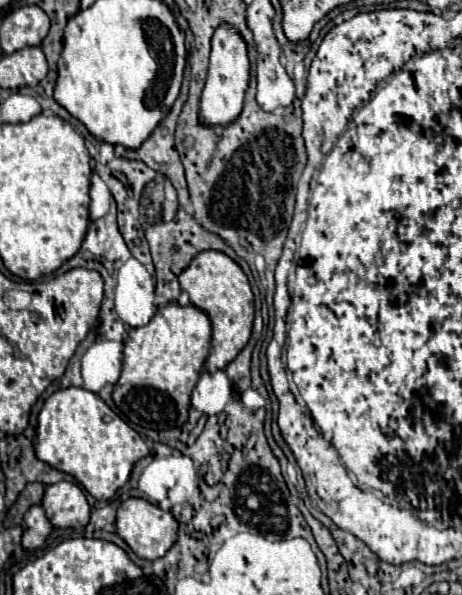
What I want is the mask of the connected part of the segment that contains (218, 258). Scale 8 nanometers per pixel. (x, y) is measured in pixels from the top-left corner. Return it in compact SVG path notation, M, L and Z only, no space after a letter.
M219 250L199 252L189 266L179 274L181 290L191 298L191 304L201 308L211 318L213 338L211 354L207 358L207 370L223 370L247 344L253 326L253 292L241 266Z

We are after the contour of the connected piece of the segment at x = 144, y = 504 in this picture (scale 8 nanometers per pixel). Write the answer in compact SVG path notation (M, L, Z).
M129 498L117 508L117 534L129 544L129 548L145 560L157 560L165 556L165 552L175 544L177 540L177 520L171 512L161 510L159 506L143 500L143 498Z

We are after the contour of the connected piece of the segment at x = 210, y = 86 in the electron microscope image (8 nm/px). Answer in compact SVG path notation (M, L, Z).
M221 22L211 38L211 58L209 58L209 76L201 96L201 122L213 126L225 126L241 114L245 90L249 86L249 58L247 44L241 34L229 24Z

